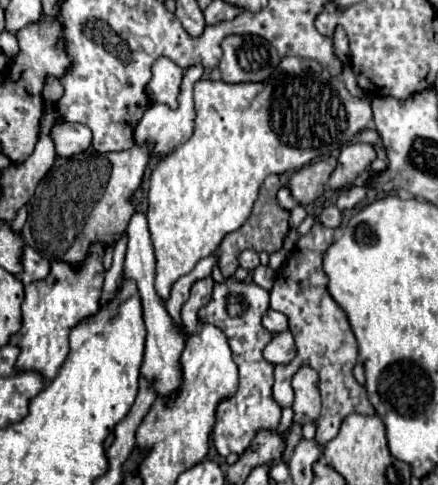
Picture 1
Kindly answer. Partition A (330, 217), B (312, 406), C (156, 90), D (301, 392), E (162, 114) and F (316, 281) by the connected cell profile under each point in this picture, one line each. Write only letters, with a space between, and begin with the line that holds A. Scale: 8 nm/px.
A
B D
C
E
F

